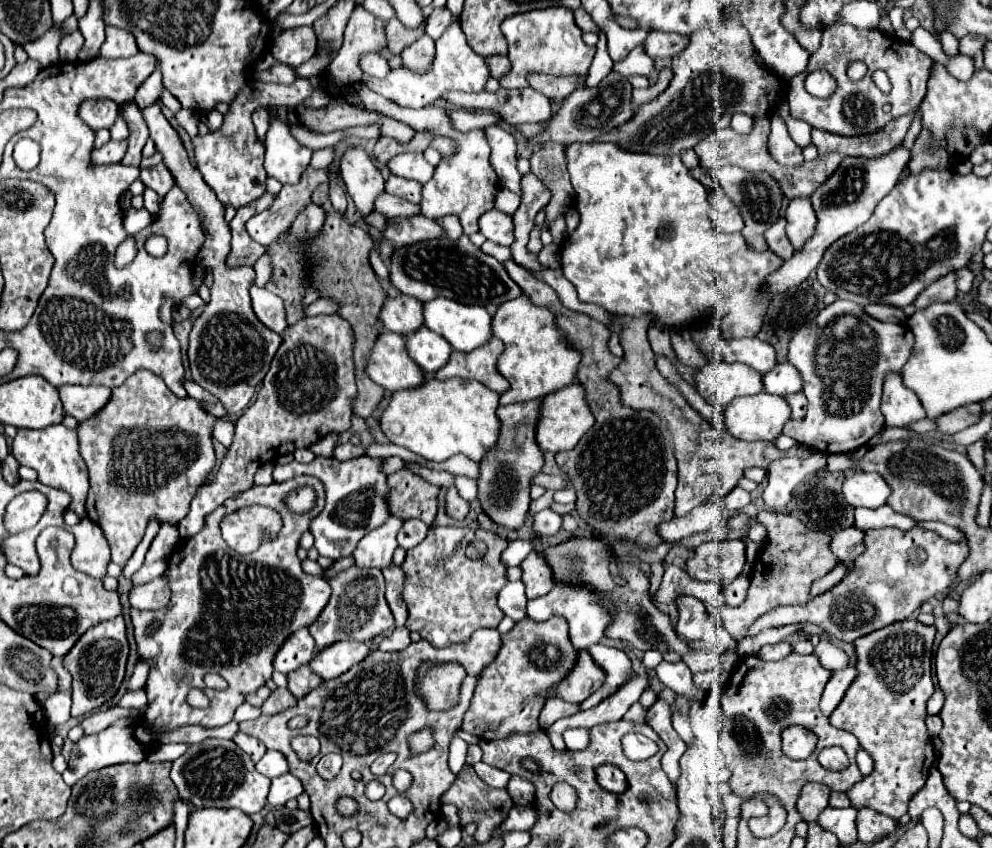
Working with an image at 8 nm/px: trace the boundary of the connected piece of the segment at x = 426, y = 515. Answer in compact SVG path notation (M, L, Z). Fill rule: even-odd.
M402 469L388 477L388 507L390 515L398 519L424 519L432 525L436 517L438 487L430 485L422 477Z

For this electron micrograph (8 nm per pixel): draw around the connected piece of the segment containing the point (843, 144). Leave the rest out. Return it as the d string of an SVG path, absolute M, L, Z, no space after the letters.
M904 115L882 127L882 131L876 131L872 135L856 135L856 137L832 135L820 129L812 129L812 143L818 147L818 153L838 151L852 157L880 157L904 141L910 121L912 115Z

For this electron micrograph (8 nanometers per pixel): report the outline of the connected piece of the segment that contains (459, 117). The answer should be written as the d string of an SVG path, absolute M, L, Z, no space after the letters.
M446 109L446 111L452 127L458 131L470 131L470 129L480 129L488 123L500 123L500 117L492 113L472 113L464 109L452 109L452 111Z

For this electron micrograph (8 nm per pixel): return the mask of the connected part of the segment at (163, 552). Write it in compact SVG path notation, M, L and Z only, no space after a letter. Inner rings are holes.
M166 523L160 527L158 535L154 537L148 553L146 553L146 559L144 559L144 565L132 575L132 585L146 585L150 583L152 579L156 579L168 565L168 557L172 553L172 549L176 547L176 543L180 541L180 535L178 535L178 529L176 527L168 527Z

